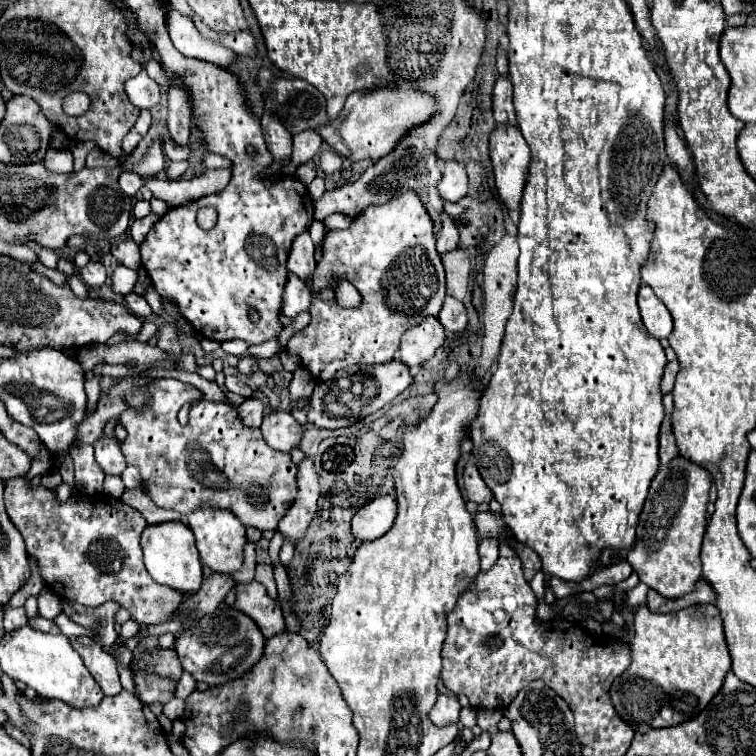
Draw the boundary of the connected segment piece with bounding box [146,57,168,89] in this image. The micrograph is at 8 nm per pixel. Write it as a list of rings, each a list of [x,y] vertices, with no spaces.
[[[150,57],[148,59],[148,65],[146,65],[146,71],[148,71],[148,75],[154,79],[154,81],[158,81],[158,85],[162,85],[164,89],[168,87],[168,81],[164,79],[164,73],[162,73],[162,67],[160,67],[160,63],[154,59],[154,57]]]

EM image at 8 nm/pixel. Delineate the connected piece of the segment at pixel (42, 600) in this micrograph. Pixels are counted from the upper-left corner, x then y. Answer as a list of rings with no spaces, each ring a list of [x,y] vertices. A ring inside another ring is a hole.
[[[44,591],[38,595],[38,607],[40,607],[42,617],[56,619],[62,613],[62,599],[50,591]]]

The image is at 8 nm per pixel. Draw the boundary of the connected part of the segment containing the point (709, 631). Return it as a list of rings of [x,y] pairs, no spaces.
[[[640,605],[634,617],[630,649],[632,665],[612,683],[610,699],[616,713],[638,733],[680,725],[696,717],[720,691],[730,667],[716,605],[690,605],[666,615],[652,613],[646,605]]]

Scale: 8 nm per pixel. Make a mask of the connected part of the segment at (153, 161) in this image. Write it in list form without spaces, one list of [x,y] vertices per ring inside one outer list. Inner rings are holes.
[[[154,123],[148,131],[148,135],[140,141],[140,145],[128,155],[128,159],[122,159],[124,169],[140,175],[142,179],[156,177],[160,171],[164,171],[164,151],[162,141],[168,137],[168,125],[166,123]]]

